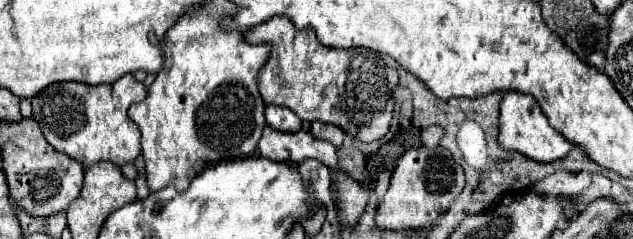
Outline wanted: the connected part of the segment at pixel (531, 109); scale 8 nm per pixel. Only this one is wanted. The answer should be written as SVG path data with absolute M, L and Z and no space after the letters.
M504 92L502 100L500 100L498 134L500 134L498 144L504 150L518 150L520 154L524 154L536 162L554 162L554 160L564 158L572 150L572 144L566 142L566 138L548 124L536 98L532 98L528 94L520 94L520 92Z

